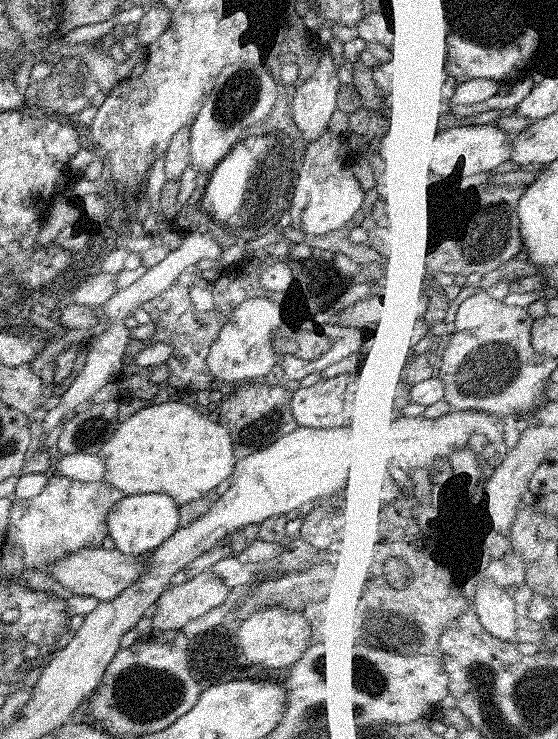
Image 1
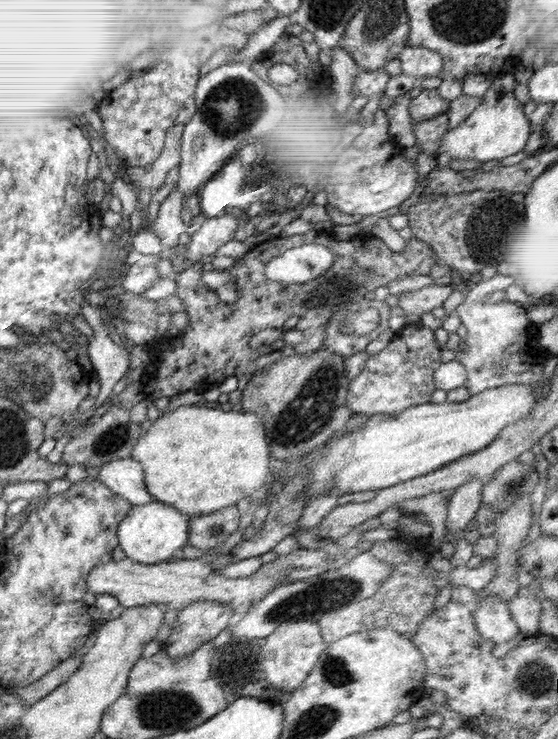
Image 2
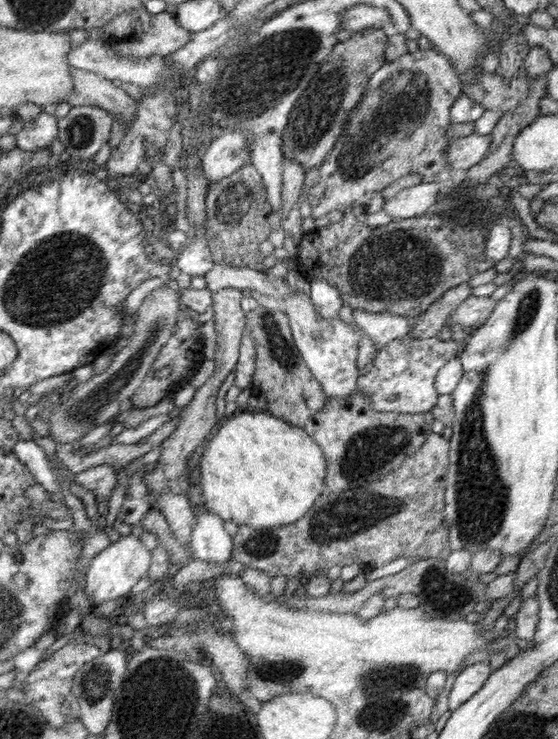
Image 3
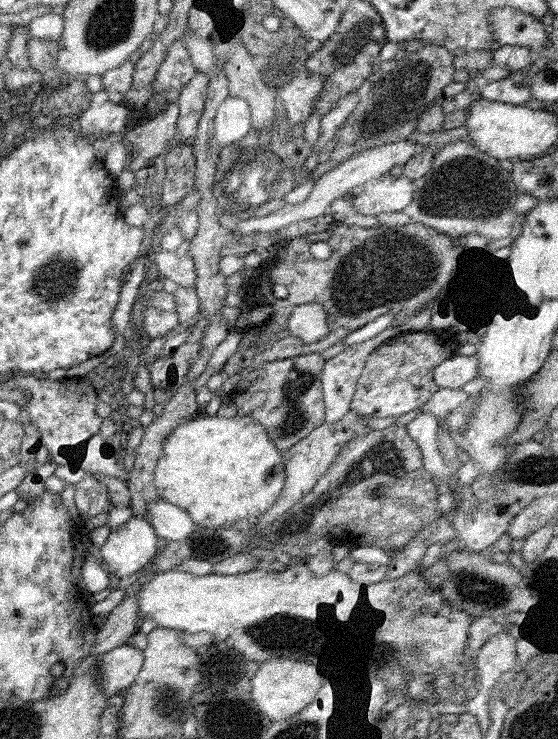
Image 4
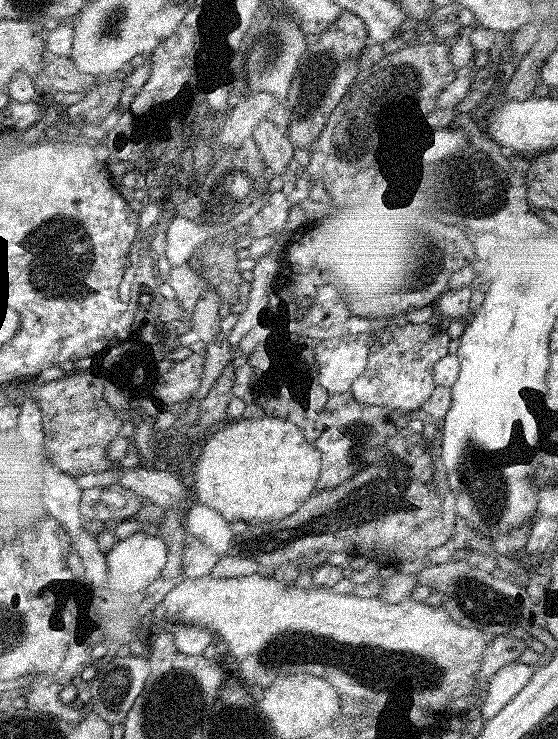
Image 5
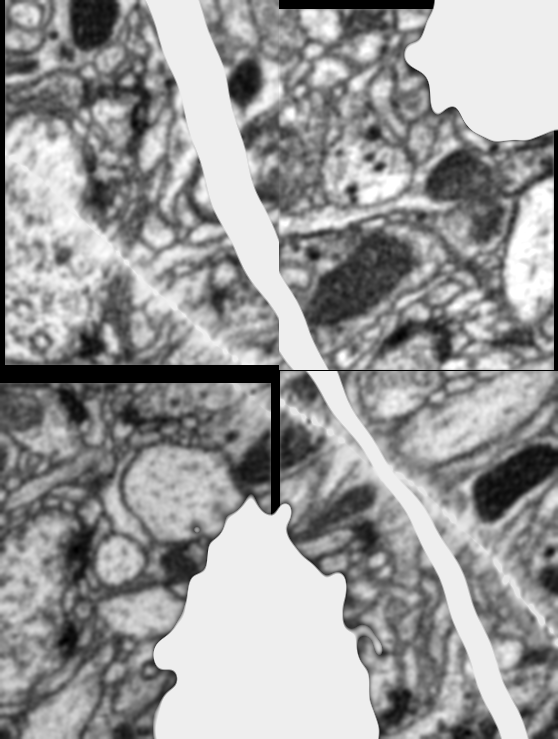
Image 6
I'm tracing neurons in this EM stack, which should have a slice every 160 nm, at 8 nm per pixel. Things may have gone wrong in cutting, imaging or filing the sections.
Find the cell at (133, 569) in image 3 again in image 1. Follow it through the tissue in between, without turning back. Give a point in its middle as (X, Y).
(140, 523)

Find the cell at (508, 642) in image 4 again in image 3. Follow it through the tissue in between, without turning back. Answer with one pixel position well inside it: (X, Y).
(471, 678)

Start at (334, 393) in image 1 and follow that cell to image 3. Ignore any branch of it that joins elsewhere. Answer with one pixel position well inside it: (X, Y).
(399, 382)

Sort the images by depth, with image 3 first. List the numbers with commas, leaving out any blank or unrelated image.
3, 5, 4, 6, 2, 1

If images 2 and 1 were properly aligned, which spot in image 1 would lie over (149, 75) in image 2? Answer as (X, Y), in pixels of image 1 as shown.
(158, 71)

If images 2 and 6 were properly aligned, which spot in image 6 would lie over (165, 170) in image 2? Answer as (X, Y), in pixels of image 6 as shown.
(151, 170)

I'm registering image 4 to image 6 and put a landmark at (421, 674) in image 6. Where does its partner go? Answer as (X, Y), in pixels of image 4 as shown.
(432, 658)

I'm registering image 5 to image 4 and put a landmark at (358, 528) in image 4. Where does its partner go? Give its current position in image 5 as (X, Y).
(374, 536)

